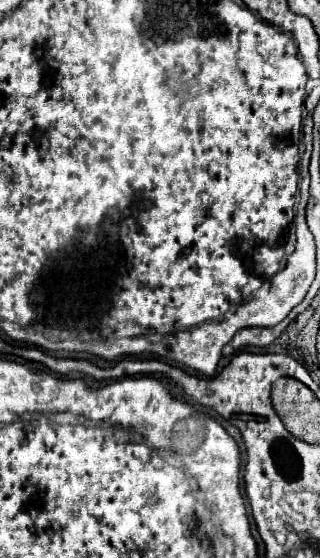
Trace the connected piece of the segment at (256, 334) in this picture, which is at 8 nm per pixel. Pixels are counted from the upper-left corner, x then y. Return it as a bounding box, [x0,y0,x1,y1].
[222,315,292,357]

